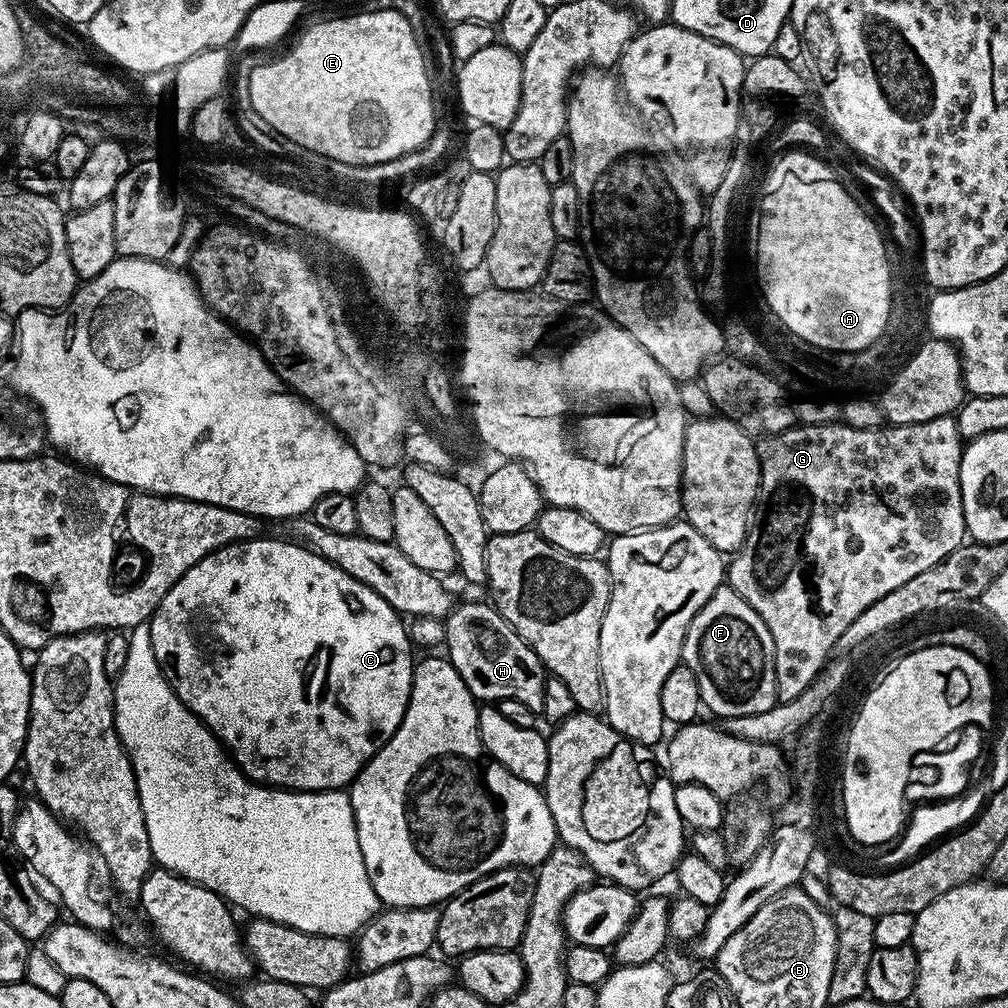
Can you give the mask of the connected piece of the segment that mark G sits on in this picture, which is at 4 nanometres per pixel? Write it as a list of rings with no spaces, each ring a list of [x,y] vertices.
[[[955,415],[939,416],[930,422],[917,424],[894,424],[862,430],[843,422],[835,424],[801,424],[797,423],[785,432],[774,432],[763,437],[764,441],[756,444],[756,453],[760,459],[760,489],[756,495],[754,511],[750,517],[748,533],[744,545],[726,564],[726,584],[750,605],[766,622],[766,630],[770,630],[770,638],[774,638],[774,674],[776,675],[777,701],[798,698],[816,677],[824,671],[829,663],[828,655],[840,643],[840,636],[878,598],[890,594],[890,590],[898,590],[902,582],[910,582],[922,570],[930,570],[942,558],[950,555],[955,548],[966,540],[964,527],[964,507],[962,506],[962,490],[960,489],[960,457],[962,455],[962,437],[956,425]]]

